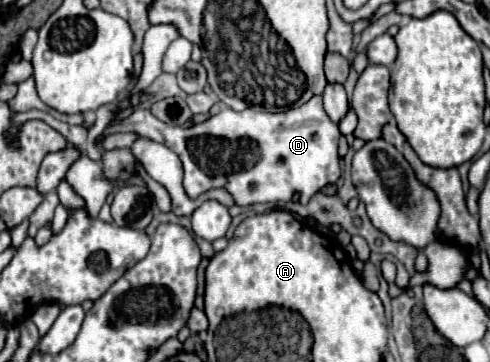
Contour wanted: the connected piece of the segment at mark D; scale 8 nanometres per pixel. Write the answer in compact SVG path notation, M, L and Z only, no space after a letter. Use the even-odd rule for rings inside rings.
M314 95L308 103L296 107L296 109L288 109L284 113L258 113L254 109L244 109L244 111L234 111L230 107L222 109L220 113L208 117L206 121L198 123L198 125L190 125L190 127L178 127L178 125L168 125L168 123L162 123L160 119L156 119L150 111L144 111L144 109L138 109L134 111L132 115L128 115L126 119L122 121L110 121L108 127L104 129L104 133L100 135L100 139L104 135L112 135L112 133L126 133L126 131L136 131L140 135L144 135L146 139L152 139L152 141L158 141L158 143L164 143L166 147L170 147L182 161L184 165L184 191L190 199L196 199L198 195L206 193L208 189L226 189L232 197L234 197L234 203L236 205L254 205L254 203L270 203L270 201L292 201L292 195L294 193L300 193L300 203L306 205L310 201L312 195L316 195L320 189L324 189L326 185L330 183L336 183L336 179L340 177L340 157L338 157L338 137L340 137L340 131L338 131L338 125L332 123L332 119L328 119L326 111L322 109L322 97L320 95Z

